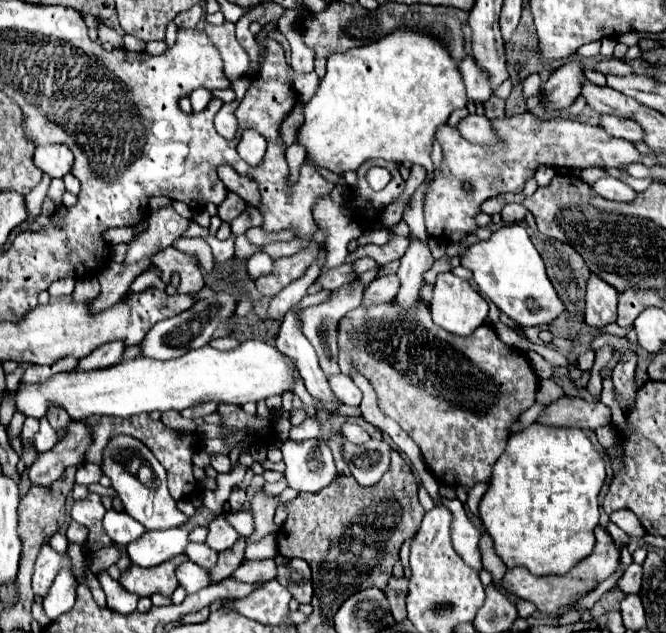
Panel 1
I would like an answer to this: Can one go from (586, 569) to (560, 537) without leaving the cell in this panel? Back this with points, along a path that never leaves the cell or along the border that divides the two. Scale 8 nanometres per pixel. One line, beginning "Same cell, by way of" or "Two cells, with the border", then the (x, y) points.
Two cells, with the border (508, 569), (525, 567), (535, 576), (565, 575), (581, 560), (584, 560), (589, 554), (593, 553), (596, 542), (594, 530), (599, 525)

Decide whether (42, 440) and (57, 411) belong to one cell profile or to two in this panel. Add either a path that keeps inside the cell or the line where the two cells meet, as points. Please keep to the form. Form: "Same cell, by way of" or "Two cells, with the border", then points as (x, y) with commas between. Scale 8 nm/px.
Two cells, with the border (46, 417), (46, 419), (49, 421), (49, 424), (51, 424), (51, 426), (56, 431)

